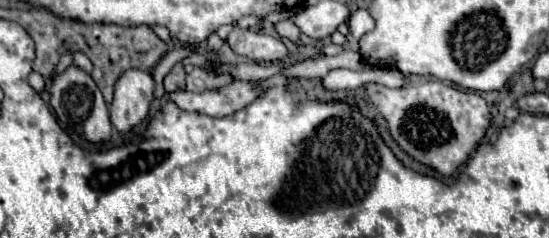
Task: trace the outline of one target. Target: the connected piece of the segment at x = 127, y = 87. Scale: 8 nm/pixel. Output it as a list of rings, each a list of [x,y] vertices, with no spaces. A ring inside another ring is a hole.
[[[128,68],[114,86],[110,118],[118,132],[128,132],[148,118],[148,106],[154,98],[154,80],[148,72]]]

